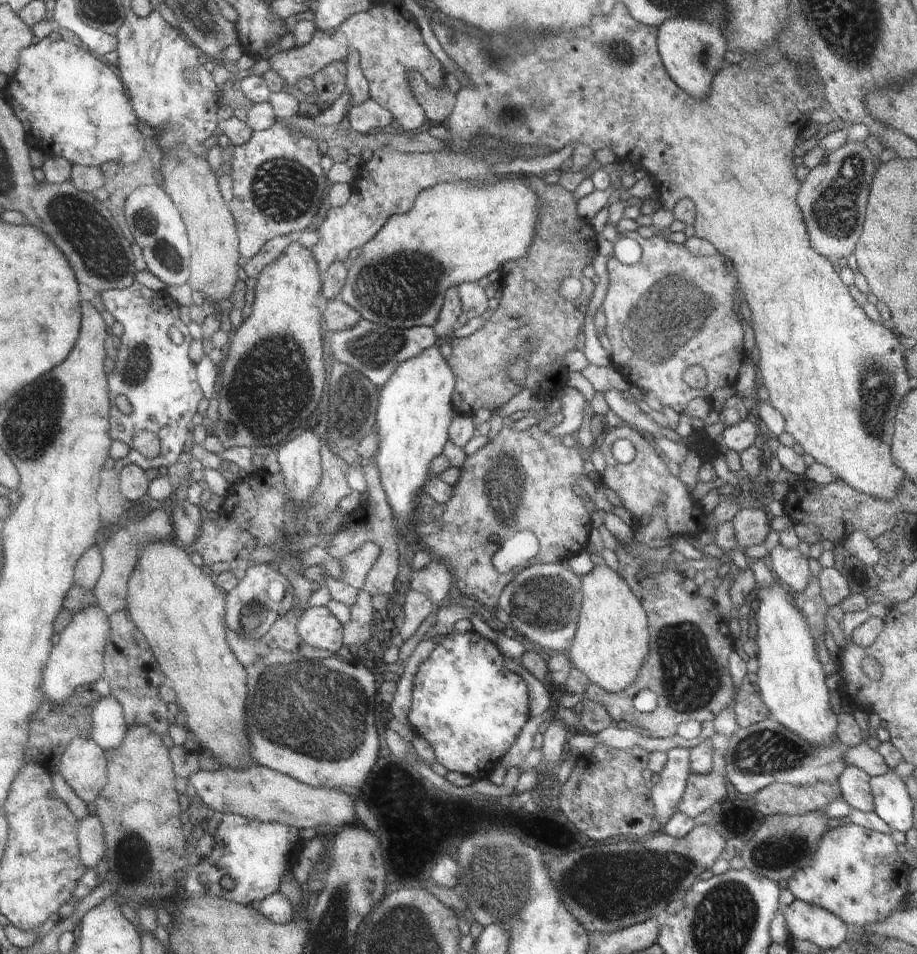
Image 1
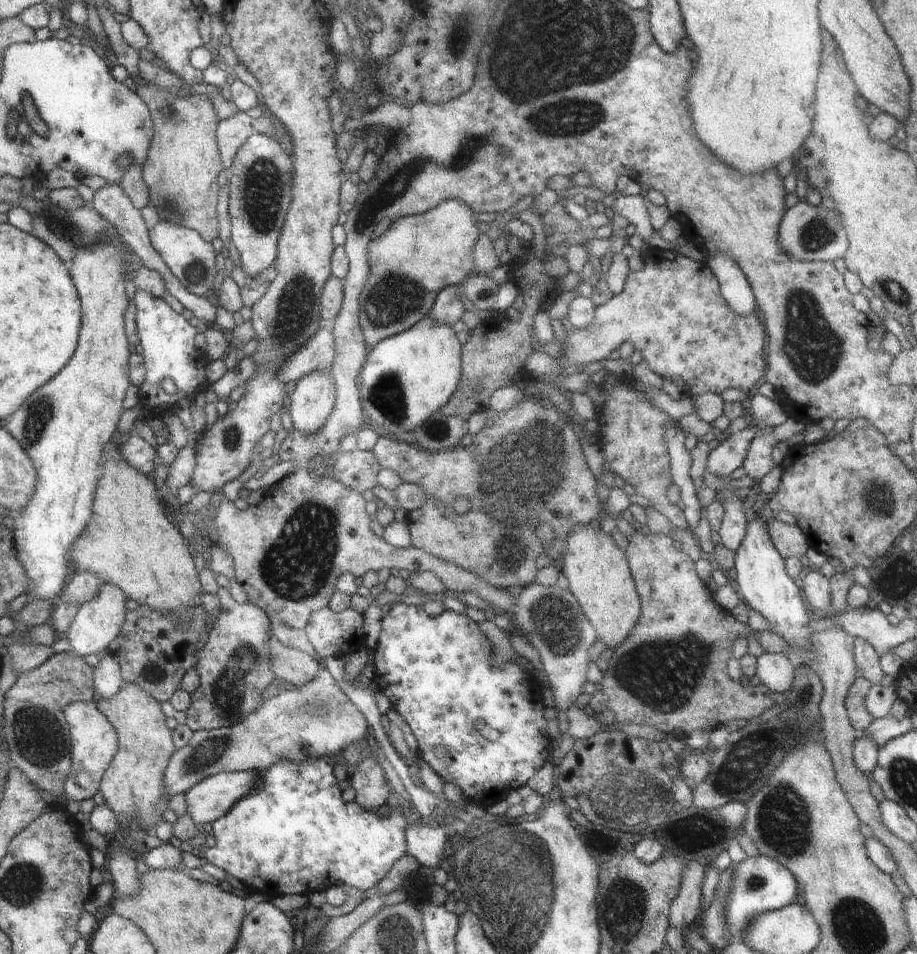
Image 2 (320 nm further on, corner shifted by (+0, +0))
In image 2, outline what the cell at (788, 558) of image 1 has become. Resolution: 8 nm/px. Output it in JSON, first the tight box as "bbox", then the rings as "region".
{"bbox":[802,568,831,613],"region":[[[818,568],[806,571],[802,575],[802,594],[816,613],[831,613],[831,586],[829,579],[824,577]]]}

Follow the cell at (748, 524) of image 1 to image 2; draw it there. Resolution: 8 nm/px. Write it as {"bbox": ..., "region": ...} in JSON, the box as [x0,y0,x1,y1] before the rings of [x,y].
{"bbox":[767,519,809,560],"region":[[[774,519],[767,524],[767,529],[774,546],[784,560],[788,557],[800,558],[806,554],[809,547],[808,538],[798,525],[789,525]]]}

